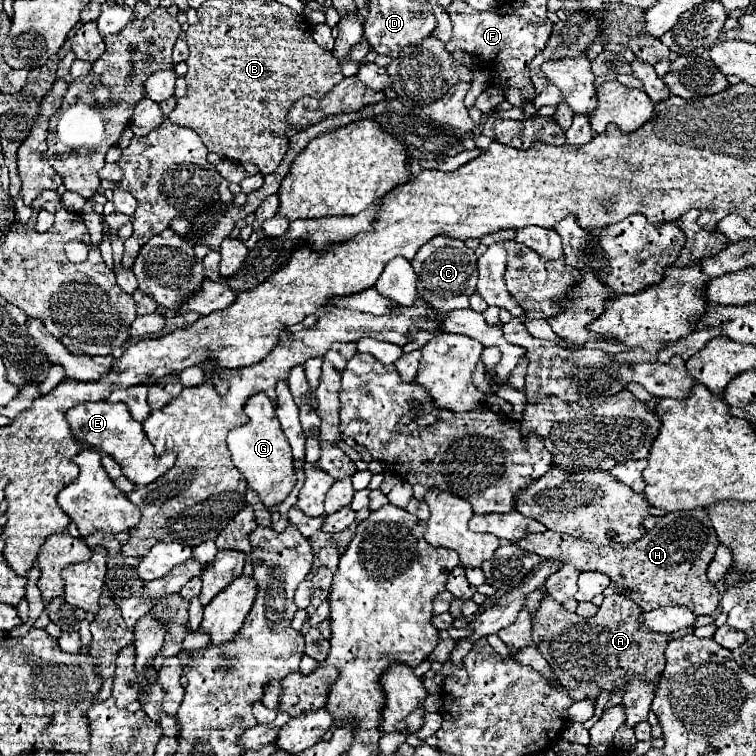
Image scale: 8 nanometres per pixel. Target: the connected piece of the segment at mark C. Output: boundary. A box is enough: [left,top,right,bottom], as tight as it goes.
[418,236,478,312]

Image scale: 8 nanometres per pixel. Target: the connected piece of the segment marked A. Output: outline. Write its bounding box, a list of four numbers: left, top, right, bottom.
[532,594,670,700]

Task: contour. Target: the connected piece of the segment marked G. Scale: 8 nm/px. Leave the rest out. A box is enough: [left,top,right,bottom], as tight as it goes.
[228,392,296,508]

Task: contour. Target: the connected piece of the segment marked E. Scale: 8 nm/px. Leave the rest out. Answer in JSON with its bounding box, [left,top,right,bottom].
[66,400,176,486]

